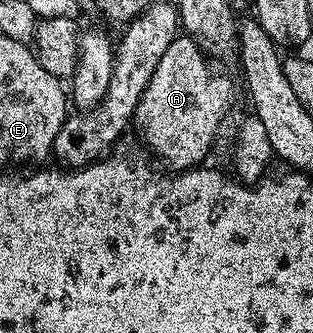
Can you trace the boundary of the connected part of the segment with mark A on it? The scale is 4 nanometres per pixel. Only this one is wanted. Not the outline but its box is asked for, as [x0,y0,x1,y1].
[133,37,233,170]

